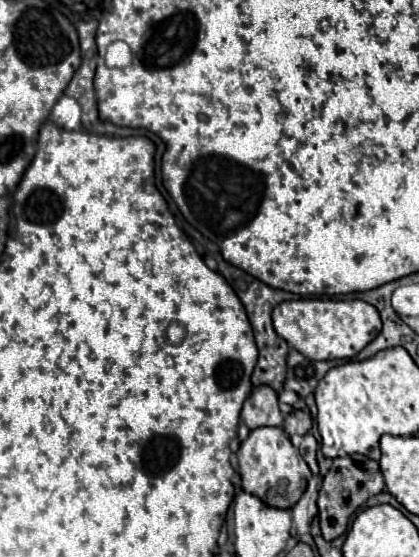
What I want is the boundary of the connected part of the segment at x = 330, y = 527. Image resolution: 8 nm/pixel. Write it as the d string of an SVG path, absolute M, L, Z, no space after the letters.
M350 454L342 458L334 458L332 468L324 476L324 484L320 488L318 496L318 518L320 518L320 530L322 538L334 540L342 536L348 528L348 520L354 514L358 506L362 506L370 496L382 492L384 488L384 478L378 470L378 462L370 460L362 454Z

